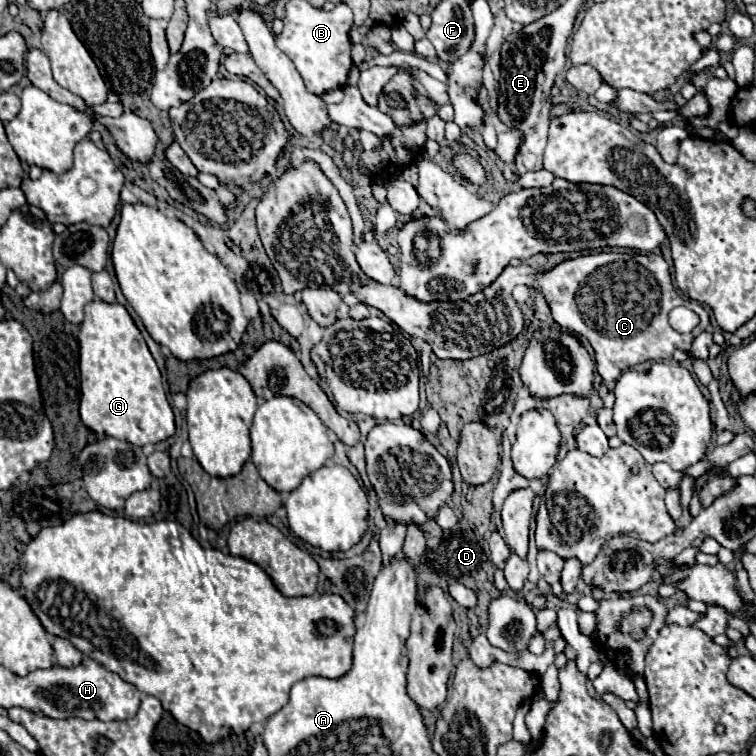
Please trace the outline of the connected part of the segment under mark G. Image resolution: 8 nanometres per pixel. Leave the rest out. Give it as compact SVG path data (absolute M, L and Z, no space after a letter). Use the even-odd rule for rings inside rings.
M94 299L80 325L80 417L96 435L110 435L132 445L160 443L174 435L174 413L162 387L162 375L148 345L120 303Z

